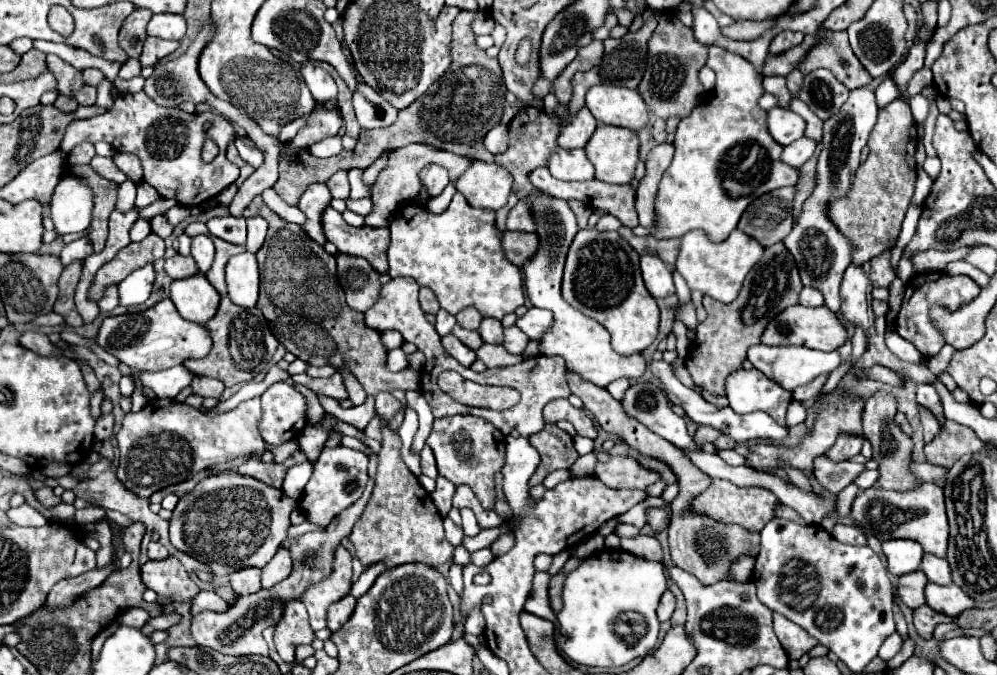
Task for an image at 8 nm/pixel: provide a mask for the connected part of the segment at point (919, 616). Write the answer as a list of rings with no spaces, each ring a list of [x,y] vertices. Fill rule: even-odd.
[[[921,605],[919,609],[913,611],[913,621],[915,621],[915,629],[923,639],[931,639],[935,625],[939,623],[952,623],[954,617],[947,615],[939,615],[937,611],[933,611],[929,605]]]

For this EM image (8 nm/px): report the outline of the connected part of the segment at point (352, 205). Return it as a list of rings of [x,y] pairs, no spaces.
[[[365,197],[365,199],[345,199],[345,203],[347,203],[347,209],[349,211],[353,211],[353,213],[359,213],[359,215],[367,215],[369,211],[371,211],[371,207],[373,207],[373,203],[371,203],[371,199],[369,197]]]

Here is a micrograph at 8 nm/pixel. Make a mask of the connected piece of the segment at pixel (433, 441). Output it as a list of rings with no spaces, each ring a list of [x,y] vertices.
[[[473,415],[435,419],[427,445],[435,453],[439,475],[449,479],[453,485],[471,487],[483,507],[495,507],[495,473],[499,473],[505,463],[505,435],[493,423]]]

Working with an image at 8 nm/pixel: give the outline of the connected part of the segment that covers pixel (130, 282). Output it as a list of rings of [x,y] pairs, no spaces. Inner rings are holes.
[[[153,265],[141,267],[137,271],[133,271],[129,277],[125,277],[119,285],[117,285],[117,293],[119,293],[119,305],[123,307],[133,307],[133,305],[141,305],[149,299],[151,295],[151,285],[155,279],[155,271]]]

